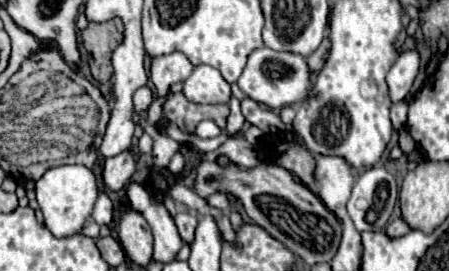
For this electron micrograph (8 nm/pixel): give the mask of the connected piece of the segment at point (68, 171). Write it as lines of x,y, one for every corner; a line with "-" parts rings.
57,166
37,180
37,202
45,216
45,226
55,238
67,238
81,232
91,216
93,204
97,200
97,178
85,166

